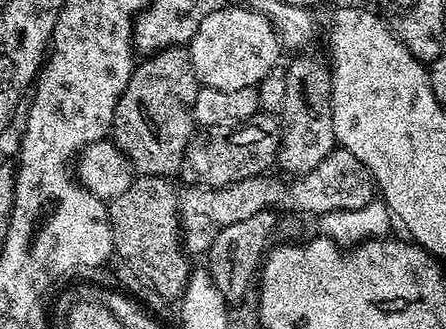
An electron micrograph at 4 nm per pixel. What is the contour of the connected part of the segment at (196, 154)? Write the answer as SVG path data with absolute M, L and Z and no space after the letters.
M259 111L254 117L236 125L216 125L210 129L202 128L194 132L187 143L183 163L179 174L186 186L203 185L207 189L223 187L239 179L260 177L277 159L277 150L281 148L281 122L265 111Z

